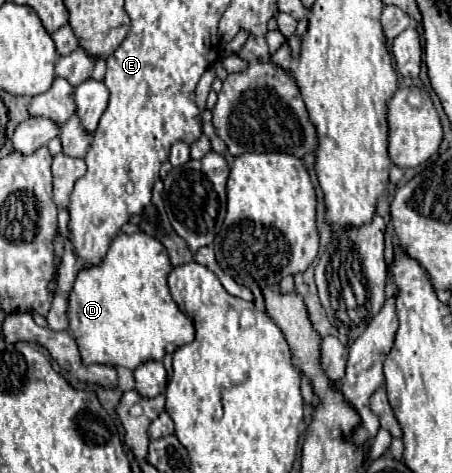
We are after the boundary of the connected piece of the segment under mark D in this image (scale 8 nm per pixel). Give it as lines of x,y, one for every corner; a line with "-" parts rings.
137,231
133,235
119,233
113,239
101,265
79,271
69,295
69,317
71,317
69,327
77,339
79,353
85,365
103,363
113,367
123,365
127,369
135,369
151,359
163,361
165,353
173,353
177,347
193,341
195,337
193,321
179,311
167,287
167,277
171,269
173,267
167,249
155,237

